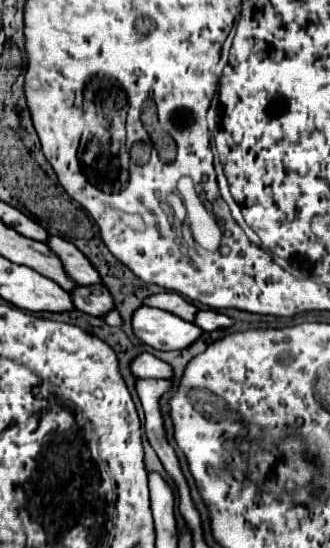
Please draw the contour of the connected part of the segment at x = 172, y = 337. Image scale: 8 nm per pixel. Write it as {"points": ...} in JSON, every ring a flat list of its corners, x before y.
{"points":[[140,307,132,317,136,337,158,351,180,351,200,339,202,329,172,313,152,307]]}

